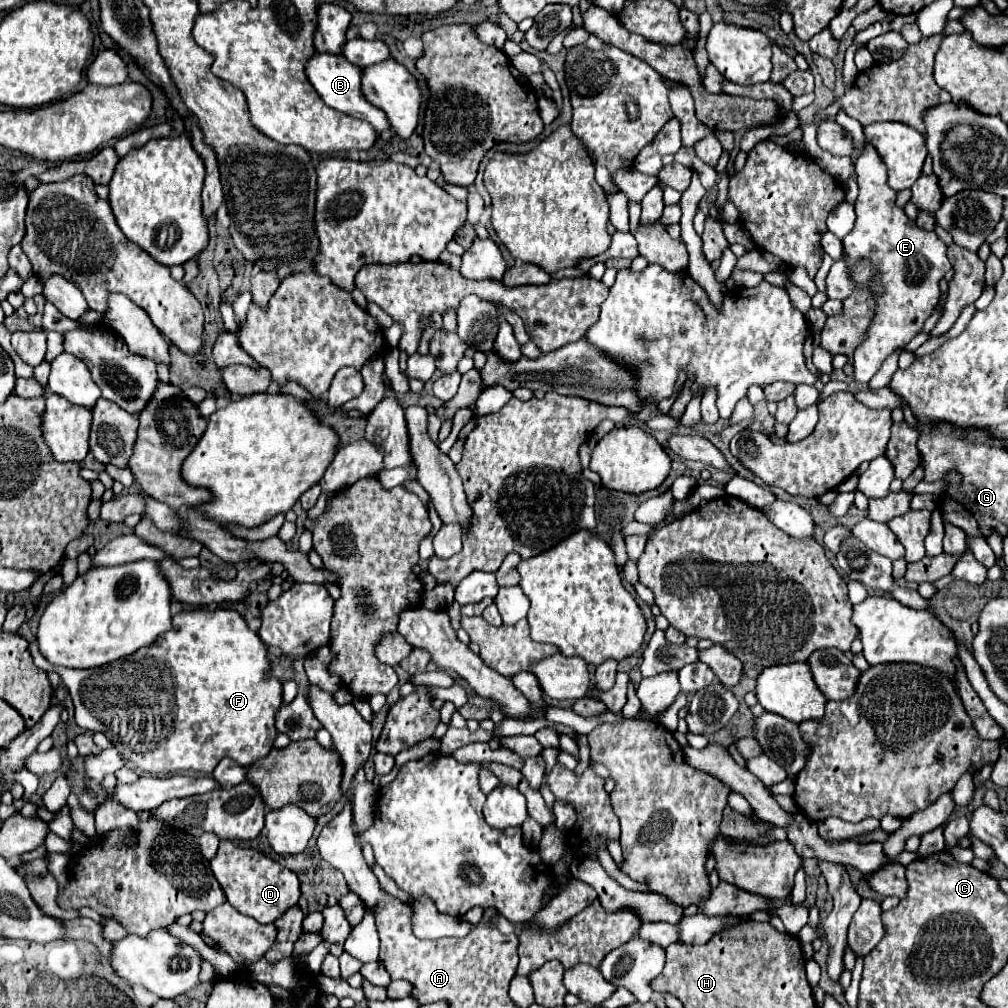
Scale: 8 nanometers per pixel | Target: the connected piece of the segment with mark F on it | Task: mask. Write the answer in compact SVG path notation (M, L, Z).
M193 609L193 611L183 611L177 613L173 617L173 627L169 631L165 631L163 635L157 637L157 641L149 647L143 647L139 651L135 651L129 657L123 657L119 661L113 661L109 665L101 665L97 669L67 669L67 667L53 667L51 663L47 663L39 649L37 643L29 643L31 655L35 659L35 665L41 667L43 671L55 671L63 685L69 689L69 695L73 699L73 707L75 707L75 723L81 729L87 731L101 731L103 735L109 735L109 741L113 743L113 747L121 753L121 757L129 763L133 763L135 767L143 769L143 771L151 771L151 773L175 773L175 771L201 771L201 773L213 773L213 769L217 767L217 763L223 757L229 757L233 761L237 761L241 767L249 767L253 765L257 759L263 759L271 747L273 741L277 737L277 729L275 729L275 713L281 707L281 683L277 679L265 679L265 671L269 669L269 659L267 659L267 649L261 643L259 635L255 631L251 631L247 627L247 623L243 621L243 617L233 611L233 609L213 609L213 611L205 611L205 609Z

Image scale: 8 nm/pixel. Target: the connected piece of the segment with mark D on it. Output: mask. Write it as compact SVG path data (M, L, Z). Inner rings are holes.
M221 841L217 855L209 865L213 875L219 879L227 901L237 911L257 919L259 923L277 921L289 907L295 907L301 897L297 875L251 847L237 847L231 841Z

